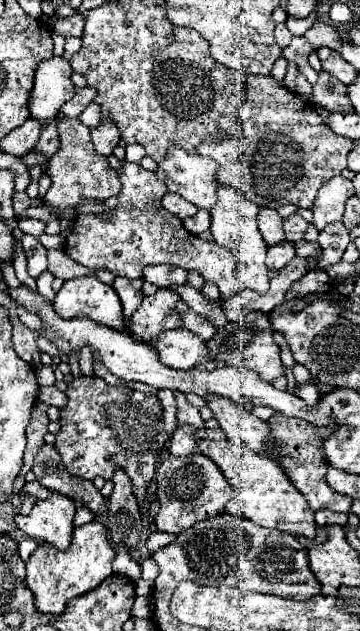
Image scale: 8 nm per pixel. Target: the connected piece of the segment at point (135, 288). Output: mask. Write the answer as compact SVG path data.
M117 277L113 287L123 303L123 317L125 317L125 325L127 325L127 333L131 335L131 339L139 341L131 331L129 331L129 323L131 323L131 315L135 313L135 309L141 305L143 301L143 291L141 291L143 279L129 279L129 277Z

